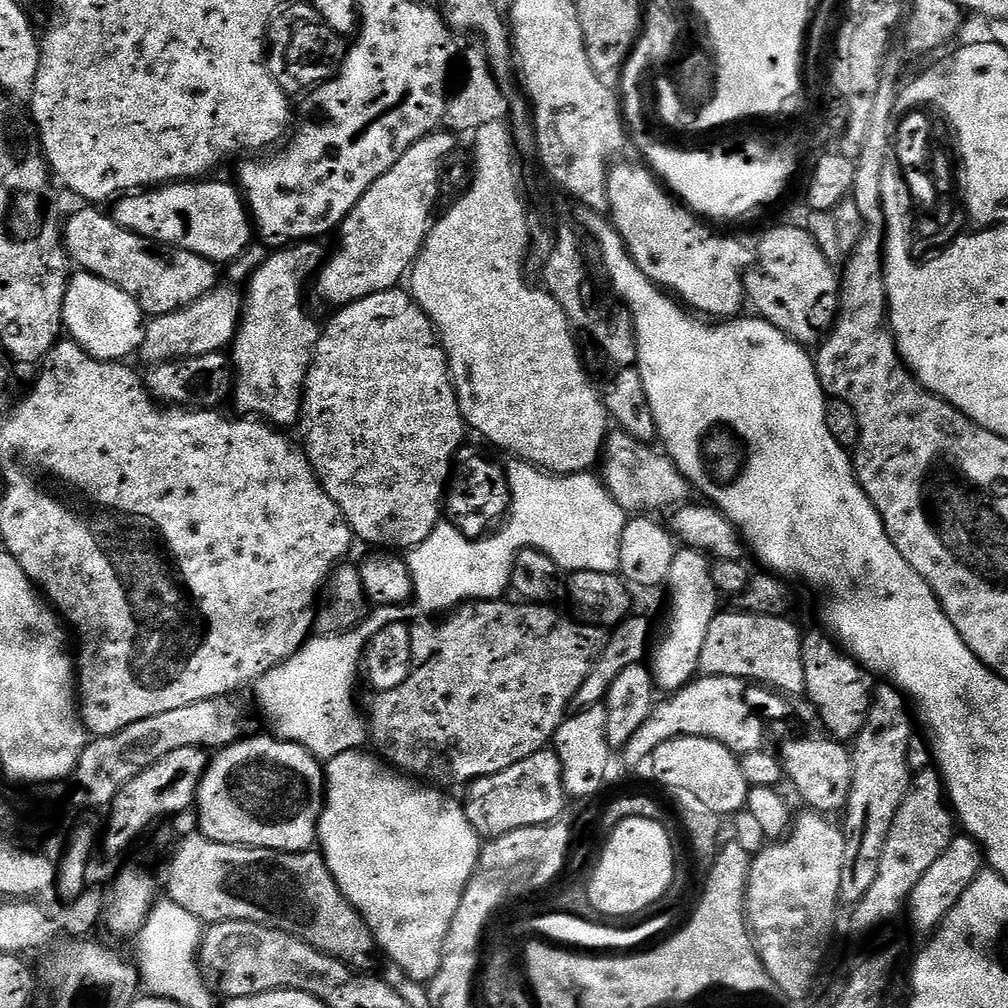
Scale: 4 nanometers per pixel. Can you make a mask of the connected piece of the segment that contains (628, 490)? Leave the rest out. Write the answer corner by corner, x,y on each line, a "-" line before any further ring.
612,430
608,433
608,439
604,441
604,450
602,453
602,479
605,486
608,487
608,492
614,498
614,502
618,502
618,506
622,506
625,514
660,514
656,512
664,512
675,510
687,503
693,495
694,489
689,484
686,477
680,473
676,463
670,459
667,454
655,452
655,447
652,444
643,444
638,442
630,434
619,430

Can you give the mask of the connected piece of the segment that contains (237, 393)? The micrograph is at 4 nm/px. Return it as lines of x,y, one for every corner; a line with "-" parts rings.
301,242
286,248
277,248
258,266
258,270
246,281
248,296
242,300
240,329
230,348
230,364
234,369
234,401
237,413
248,418
263,418
267,423
281,429
295,425
300,418
300,406
304,403
304,383
312,365
312,355
320,340
321,325
303,308
304,283
308,272
319,273
326,251
320,242

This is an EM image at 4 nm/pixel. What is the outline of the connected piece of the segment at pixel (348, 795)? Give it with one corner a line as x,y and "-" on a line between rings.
361,749
346,751
343,754
336,755
334,759
327,761
325,765
325,803
323,814
320,816
317,841
323,858
327,862
327,868
331,872
331,876
338,882
339,889
342,890
344,897
359,910
383,953
385,950
388,954
387,957
402,966
412,979
423,984
428,984
435,978
440,968
444,942
450,924
454,920
454,914
456,914
456,910
460,906
465,888
477,873
482,838
474,830
473,824
470,823
467,814
465,814
463,805
458,800
455,801
450,798
448,795
442,793
445,791
437,787
420,783
396,771
377,755
373,753
370,753
370,755
367,752

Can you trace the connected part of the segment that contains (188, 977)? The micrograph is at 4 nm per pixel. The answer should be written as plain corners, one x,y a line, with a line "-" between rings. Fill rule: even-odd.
162,900
153,908
140,933
140,960
138,959
138,971
141,977
141,987
147,995
166,997
168,1000
183,1001
184,992
192,997
204,997
204,989
198,989
202,984
202,968
198,957
198,951
203,943
204,924
196,915
179,907
171,900

